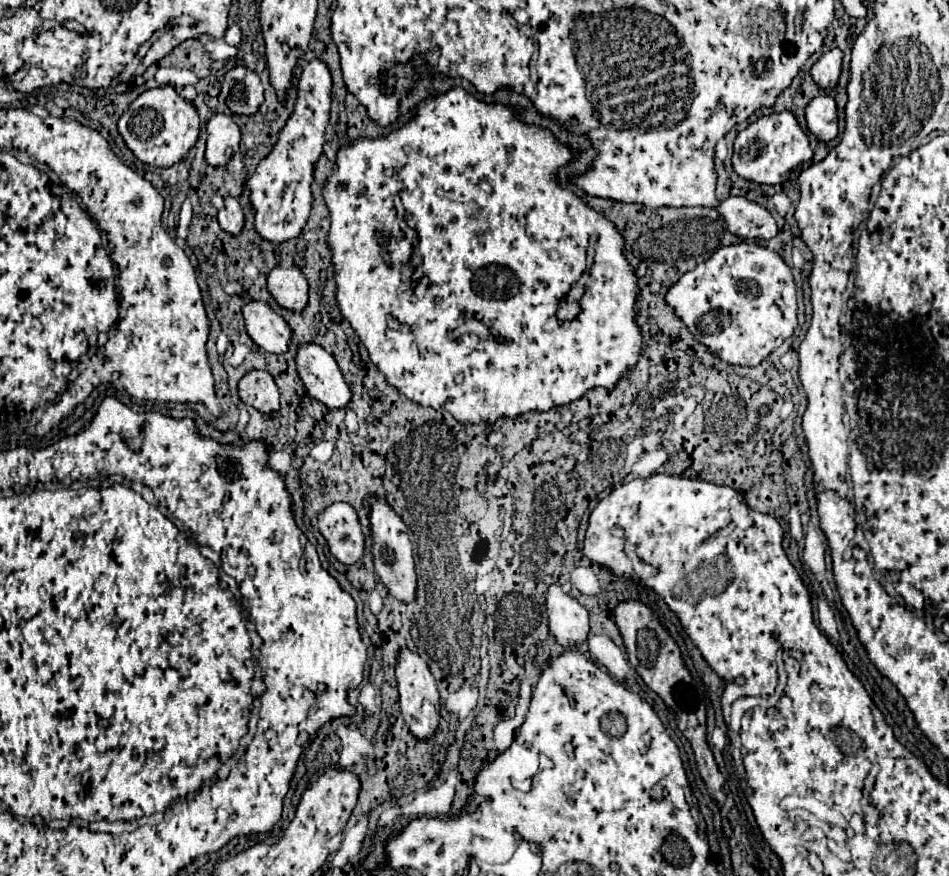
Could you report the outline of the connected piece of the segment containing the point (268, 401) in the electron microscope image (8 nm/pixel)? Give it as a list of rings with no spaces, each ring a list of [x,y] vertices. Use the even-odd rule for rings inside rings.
[[[264,370],[246,372],[238,382],[238,394],[244,404],[250,404],[266,414],[272,414],[280,408],[278,386],[274,378]]]

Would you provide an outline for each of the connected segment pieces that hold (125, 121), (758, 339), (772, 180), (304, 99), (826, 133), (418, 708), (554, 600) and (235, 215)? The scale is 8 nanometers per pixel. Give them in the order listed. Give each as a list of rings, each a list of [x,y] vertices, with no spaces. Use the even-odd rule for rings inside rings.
[[[160,86],[142,92],[118,120],[118,130],[134,156],[158,168],[168,168],[182,160],[198,140],[200,120],[192,102],[184,100],[172,86]]]
[[[742,242],[716,250],[704,264],[698,264],[692,272],[686,272],[668,290],[666,302],[684,320],[696,340],[706,344],[718,358],[726,360],[728,364],[758,366],[772,350],[790,338],[798,326],[794,276],[780,254],[760,244]]]
[[[782,110],[758,118],[736,136],[732,166],[746,180],[758,184],[780,184],[786,180],[784,174],[810,160],[812,160],[812,148],[808,142],[808,134],[800,128],[796,116],[790,110]]]
[[[310,60],[300,74],[298,80],[298,98],[294,104],[294,110],[290,118],[286,120],[284,128],[278,134],[278,140],[272,148],[272,152],[258,164],[256,172],[248,180],[248,190],[250,190],[250,204],[254,210],[254,228],[256,232],[268,240],[268,242],[286,242],[296,238],[302,228],[306,226],[308,214],[310,214],[310,204],[312,204],[312,194],[310,194],[310,184],[312,184],[312,174],[314,174],[314,164],[318,162],[322,154],[322,144],[325,142],[325,128],[329,121],[331,106],[332,77],[328,72],[328,66],[320,60]]]
[[[822,94],[806,106],[806,124],[822,142],[830,142],[838,134],[838,112],[832,96]]]
[[[402,648],[398,652],[398,664],[396,664],[396,682],[400,692],[400,712],[410,728],[410,732],[416,738],[428,738],[440,720],[440,696],[436,682],[428,670],[428,664],[410,648]]]
[[[550,584],[546,594],[546,612],[550,634],[558,644],[572,648],[588,636],[588,610],[572,598],[560,584]]]
[[[232,196],[224,198],[224,206],[218,210],[218,222],[224,232],[240,234],[240,230],[244,226],[244,214],[242,214],[242,208],[236,198],[232,198]]]

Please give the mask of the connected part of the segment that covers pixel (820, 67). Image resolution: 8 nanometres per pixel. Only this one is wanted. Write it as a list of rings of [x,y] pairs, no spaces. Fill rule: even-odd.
[[[834,48],[834,50],[822,54],[820,60],[812,66],[810,74],[812,74],[814,82],[816,82],[820,88],[830,90],[830,88],[836,86],[838,76],[840,76],[840,68],[842,68],[842,58],[844,58],[842,50],[840,50],[840,48]]]

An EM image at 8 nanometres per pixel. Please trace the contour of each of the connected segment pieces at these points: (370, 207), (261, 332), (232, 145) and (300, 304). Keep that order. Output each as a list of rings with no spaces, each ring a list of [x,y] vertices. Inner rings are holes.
[[[456,86],[448,92],[430,92],[426,100],[422,100],[420,104],[414,106],[414,114],[410,118],[410,122],[406,122],[402,128],[398,130],[392,130],[388,136],[384,138],[358,138],[354,142],[350,142],[348,146],[340,146],[338,154],[336,154],[336,168],[332,170],[332,174],[328,176],[324,188],[322,188],[322,196],[326,200],[326,206],[330,210],[330,232],[328,232],[328,246],[332,250],[332,264],[334,264],[334,284],[336,284],[336,304],[342,312],[342,316],[352,324],[352,328],[358,332],[358,338],[360,342],[368,348],[370,352],[370,360],[372,364],[386,376],[386,382],[390,386],[394,386],[402,396],[406,396],[408,400],[412,400],[414,404],[418,406],[424,406],[424,408],[434,408],[434,410],[444,410],[444,412],[450,412],[460,424],[468,426],[468,424],[478,424],[478,422],[486,422],[486,424],[494,424],[498,418],[516,418],[524,412],[546,412],[546,410],[556,410],[556,408],[562,408],[574,400],[580,400],[586,392],[590,392],[592,388],[606,388],[606,390],[614,390],[618,386],[618,382],[626,376],[628,370],[632,370],[636,366],[636,362],[640,360],[640,356],[644,354],[646,350],[646,342],[642,338],[642,330],[636,322],[638,318],[638,296],[640,296],[640,286],[638,286],[638,276],[634,272],[634,268],[630,266],[628,258],[624,256],[624,238],[617,228],[605,217],[596,212],[592,206],[588,206],[582,198],[578,198],[572,190],[560,186],[556,182],[556,174],[558,174],[558,168],[570,164],[574,158],[578,158],[578,150],[572,150],[568,144],[560,142],[548,128],[542,128],[542,126],[536,126],[536,124],[528,124],[524,120],[520,120],[520,114],[514,106],[508,106],[508,104],[486,104],[478,98],[474,98],[472,94],[468,94],[462,86]],[[596,224],[597,228],[597,243],[595,245],[595,256],[592,267],[590,268],[590,279],[586,283],[586,294],[584,294],[584,300],[582,300],[582,312],[578,314],[576,320],[572,322],[558,322],[556,320],[556,310],[558,310],[558,304],[560,300],[564,300],[570,292],[572,286],[576,286],[576,282],[582,278],[584,270],[586,270],[586,250],[588,250],[588,238],[596,232],[594,228]],[[422,278],[428,280],[428,286],[426,286],[426,294],[424,296],[418,296],[416,290],[422,282]]]
[[[252,300],[242,308],[244,324],[248,336],[254,344],[266,352],[280,354],[288,350],[290,328],[280,314],[276,314],[268,304]]]
[[[214,114],[208,124],[208,142],[206,142],[206,162],[210,166],[226,164],[240,144],[240,128],[232,116]]]
[[[276,266],[268,272],[268,292],[288,310],[302,310],[308,302],[308,282],[298,266]]]

